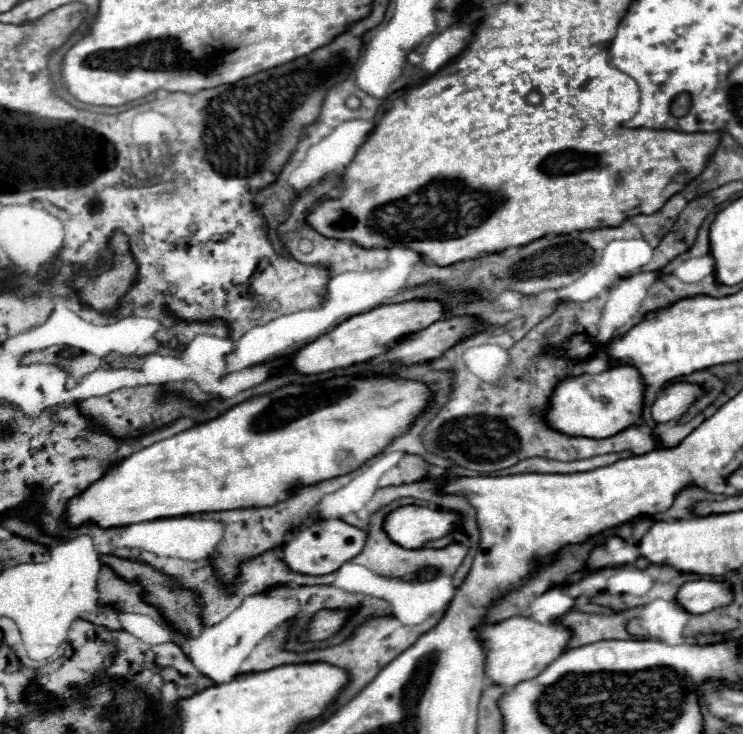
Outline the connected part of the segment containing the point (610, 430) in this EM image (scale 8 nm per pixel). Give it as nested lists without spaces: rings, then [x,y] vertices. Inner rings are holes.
[[[617,364],[601,374],[581,374],[559,382],[551,398],[547,422],[563,434],[609,438],[637,424],[641,420],[643,404],[643,380],[639,380],[639,372],[629,364]]]

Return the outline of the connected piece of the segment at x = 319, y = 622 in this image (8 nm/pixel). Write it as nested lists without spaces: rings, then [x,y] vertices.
[[[321,610],[313,618],[309,630],[305,632],[305,638],[325,640],[325,638],[333,636],[343,626],[345,618],[347,618],[347,612],[343,612],[343,610]]]

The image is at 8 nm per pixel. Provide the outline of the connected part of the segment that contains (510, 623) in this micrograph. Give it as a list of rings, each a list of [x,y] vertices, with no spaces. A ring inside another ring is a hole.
[[[515,616],[481,628],[479,638],[487,648],[487,666],[485,666],[487,678],[505,688],[511,688],[543,672],[567,648],[567,640],[571,640],[571,632],[567,632],[567,626],[559,622],[541,624],[533,618]]]

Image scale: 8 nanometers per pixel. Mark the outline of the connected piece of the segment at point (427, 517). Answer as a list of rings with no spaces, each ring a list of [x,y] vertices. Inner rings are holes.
[[[403,506],[385,518],[385,532],[403,548],[445,548],[461,516],[451,510],[427,506]]]

